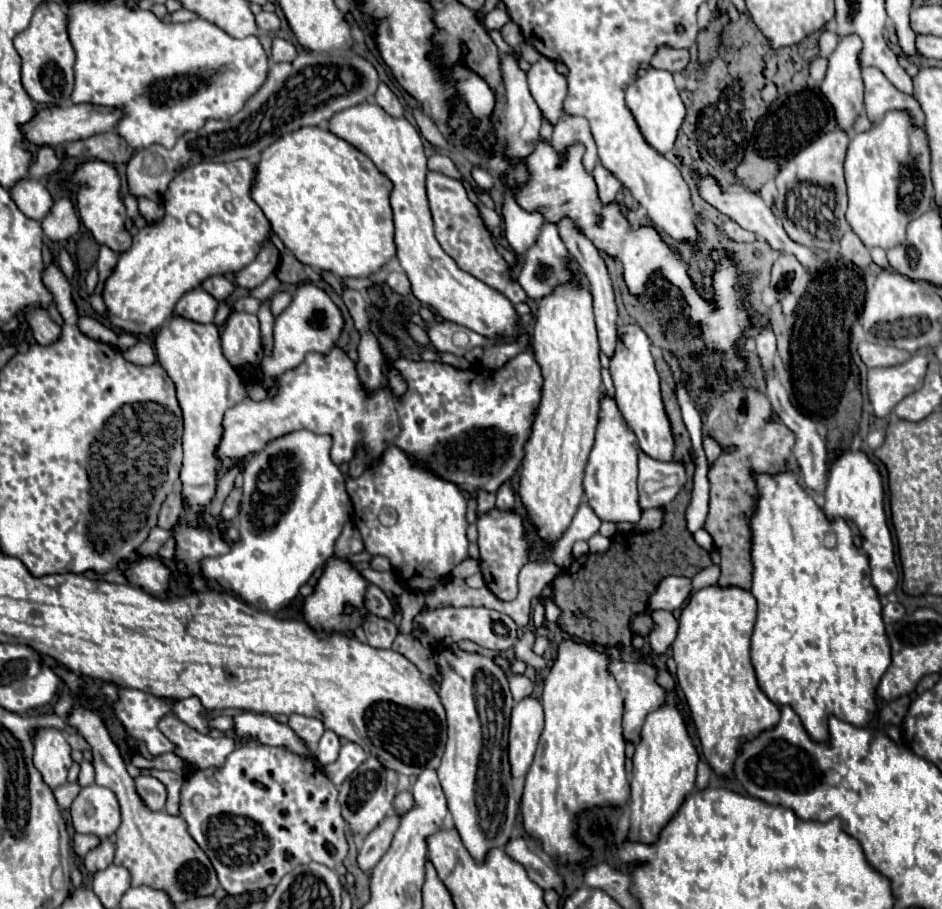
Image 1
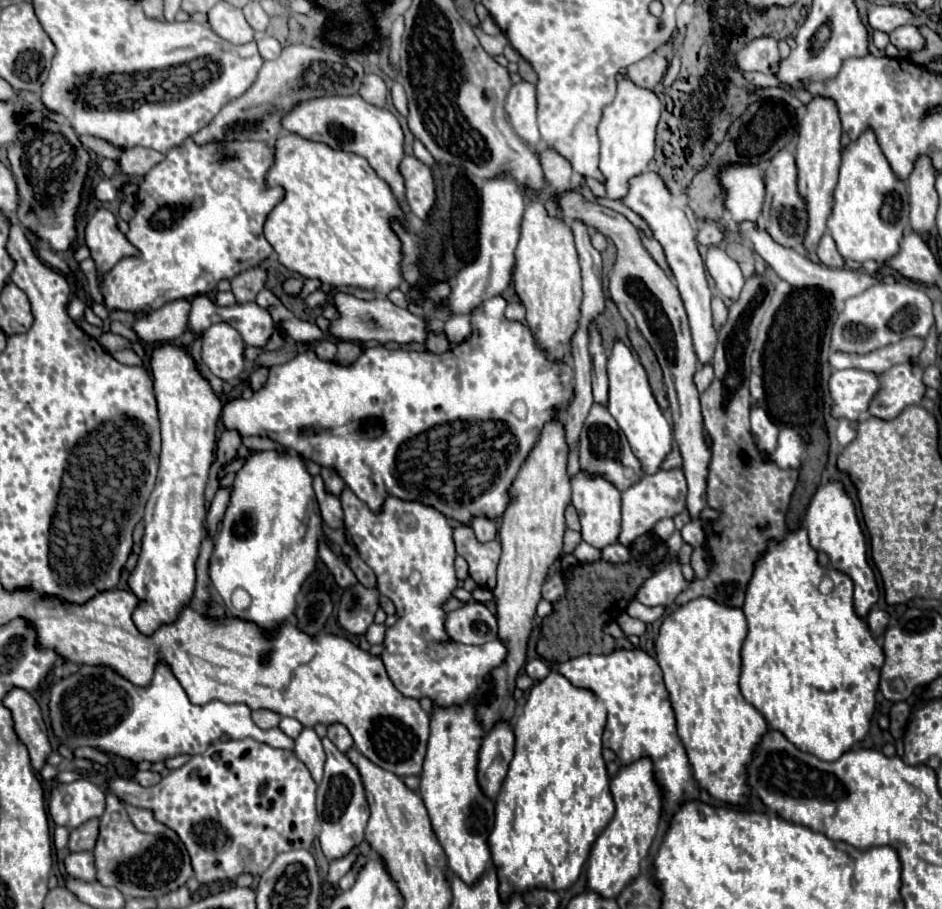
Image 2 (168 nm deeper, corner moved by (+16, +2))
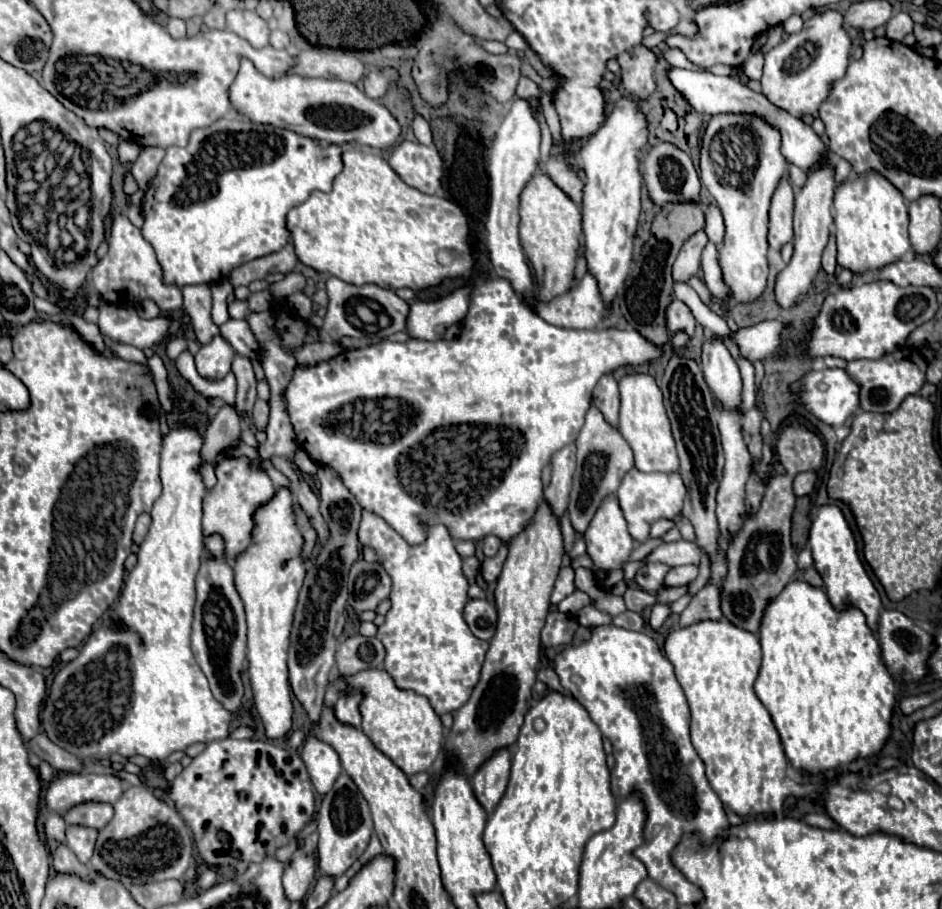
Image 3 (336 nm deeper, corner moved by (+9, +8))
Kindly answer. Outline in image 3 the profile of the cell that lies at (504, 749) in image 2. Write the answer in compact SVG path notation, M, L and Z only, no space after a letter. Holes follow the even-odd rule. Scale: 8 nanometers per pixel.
M497 751L479 771L473 775L473 791L479 803L491 813L499 799L503 797L503 791L507 789L507 779L511 771L511 751Z

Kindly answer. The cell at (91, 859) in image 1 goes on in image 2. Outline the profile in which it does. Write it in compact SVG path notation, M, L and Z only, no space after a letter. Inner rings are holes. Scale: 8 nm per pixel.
M90 819L90 821L82 823L80 827L70 831L68 849L70 851L76 851L76 849L92 851L92 845L96 843L96 833L98 833L98 819Z

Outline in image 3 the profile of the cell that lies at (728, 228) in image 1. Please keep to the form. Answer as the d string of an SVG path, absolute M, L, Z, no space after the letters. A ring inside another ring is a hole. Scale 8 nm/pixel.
M703 229L685 241L685 245L681 247L677 261L673 265L675 281L687 281L691 275L695 275L701 269L701 251L705 249L707 241L709 241L709 237Z

